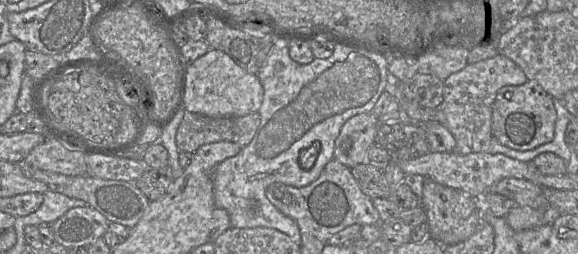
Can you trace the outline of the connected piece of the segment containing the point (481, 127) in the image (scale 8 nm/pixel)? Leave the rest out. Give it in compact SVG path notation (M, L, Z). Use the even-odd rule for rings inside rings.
M497 54L495 57L468 64L463 70L450 75L444 81L443 102L436 109L436 120L454 136L456 146L453 153L490 153L492 139L492 111L498 92L505 86L523 85L528 81L523 70L508 57Z

